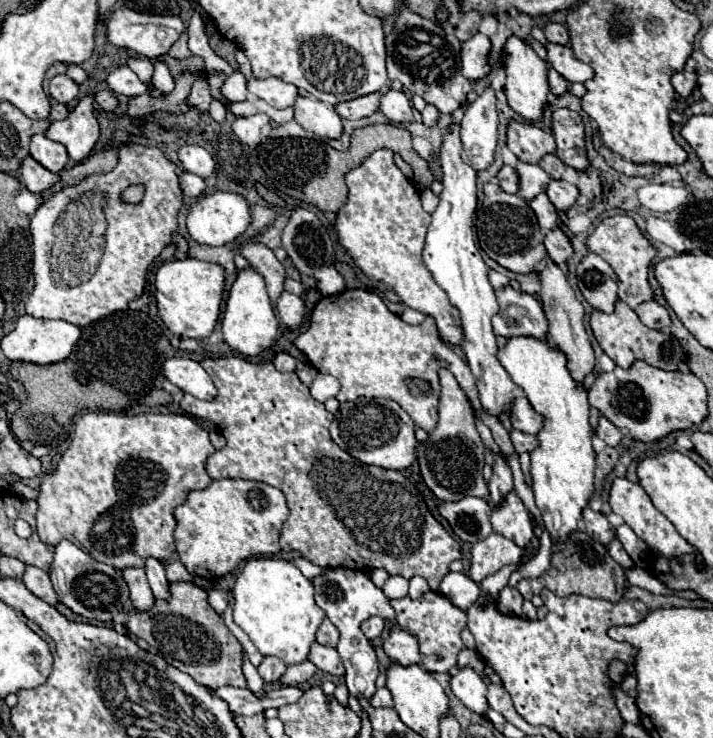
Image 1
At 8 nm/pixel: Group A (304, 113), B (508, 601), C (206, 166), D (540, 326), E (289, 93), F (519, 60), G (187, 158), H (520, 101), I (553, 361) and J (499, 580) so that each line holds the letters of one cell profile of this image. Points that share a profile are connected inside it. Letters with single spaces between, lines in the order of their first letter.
A
B
C G
D
E
F H
I
J

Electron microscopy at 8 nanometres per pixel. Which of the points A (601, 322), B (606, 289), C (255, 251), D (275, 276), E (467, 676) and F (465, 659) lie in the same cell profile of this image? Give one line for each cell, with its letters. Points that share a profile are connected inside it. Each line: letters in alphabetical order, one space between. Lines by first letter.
A
B
C D
E
F

